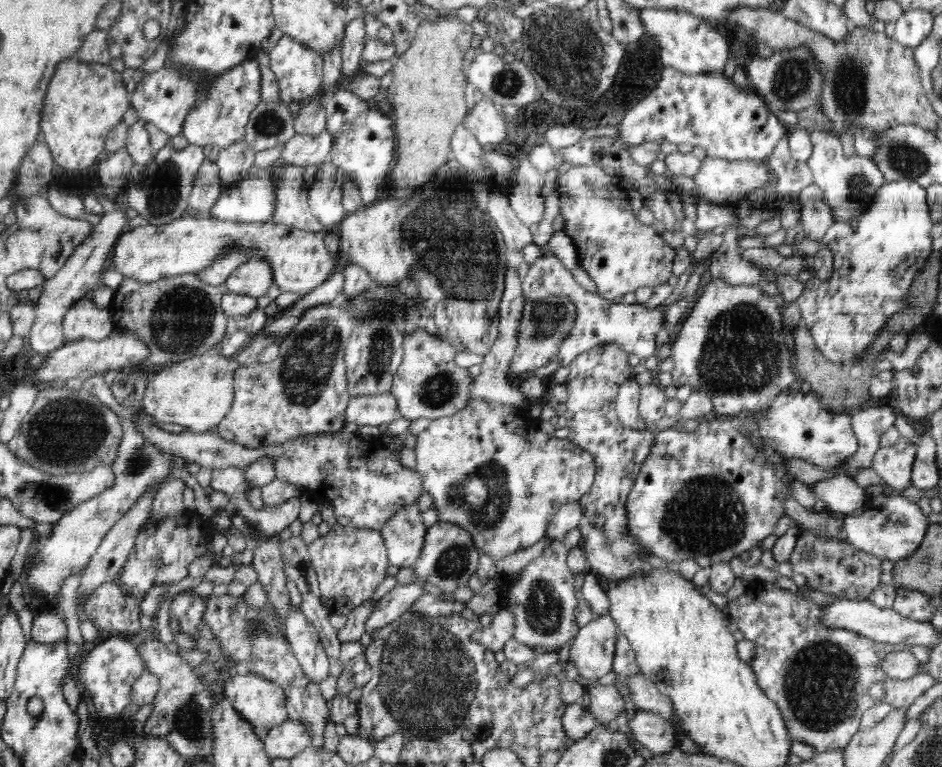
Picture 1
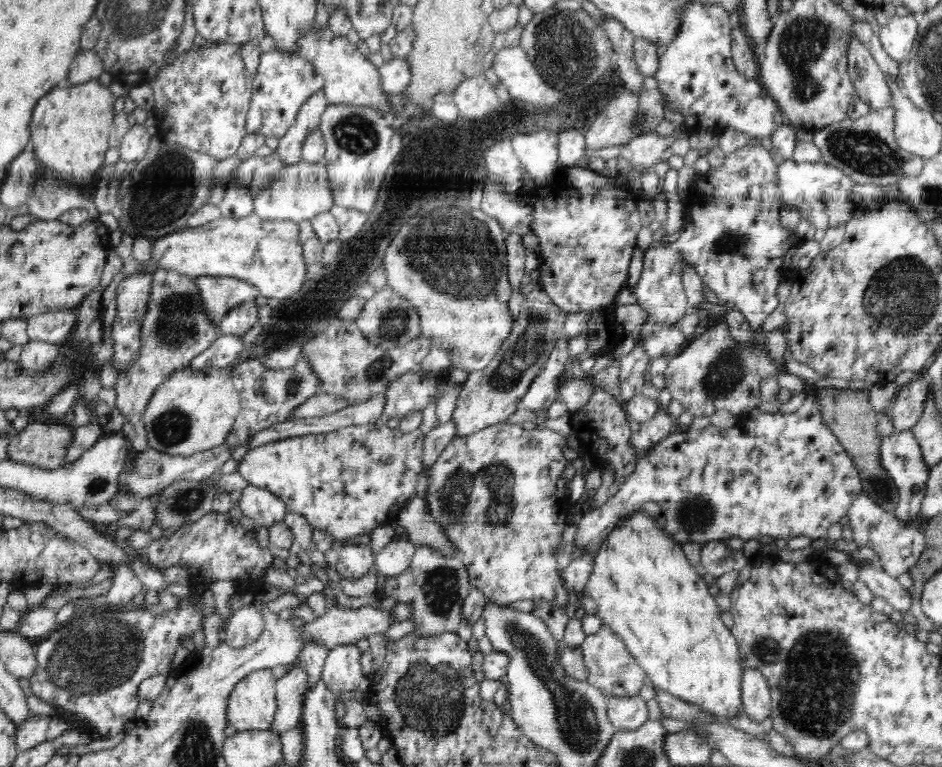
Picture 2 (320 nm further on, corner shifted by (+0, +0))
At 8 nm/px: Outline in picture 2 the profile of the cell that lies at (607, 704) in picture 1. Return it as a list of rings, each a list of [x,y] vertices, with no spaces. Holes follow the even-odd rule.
[[[640,695],[608,697],[606,704],[607,718],[616,730],[636,730],[648,720],[648,707]]]

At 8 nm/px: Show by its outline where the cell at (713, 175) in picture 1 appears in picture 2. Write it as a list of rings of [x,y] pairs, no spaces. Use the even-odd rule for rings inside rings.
[[[793,158],[785,159],[776,167],[778,167],[776,175],[778,175],[780,202],[799,209],[802,218],[810,222],[815,229],[822,228],[827,231],[838,226],[845,226],[857,210],[852,200],[852,186],[855,182],[840,168],[820,161],[798,162]]]

